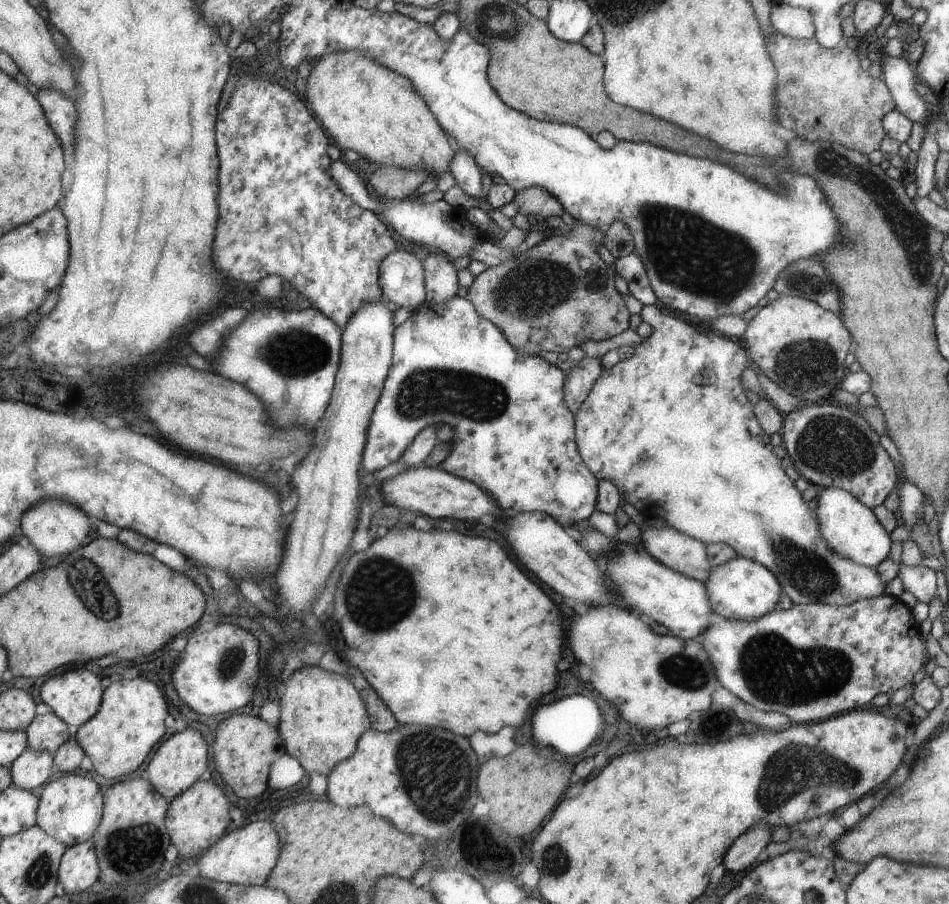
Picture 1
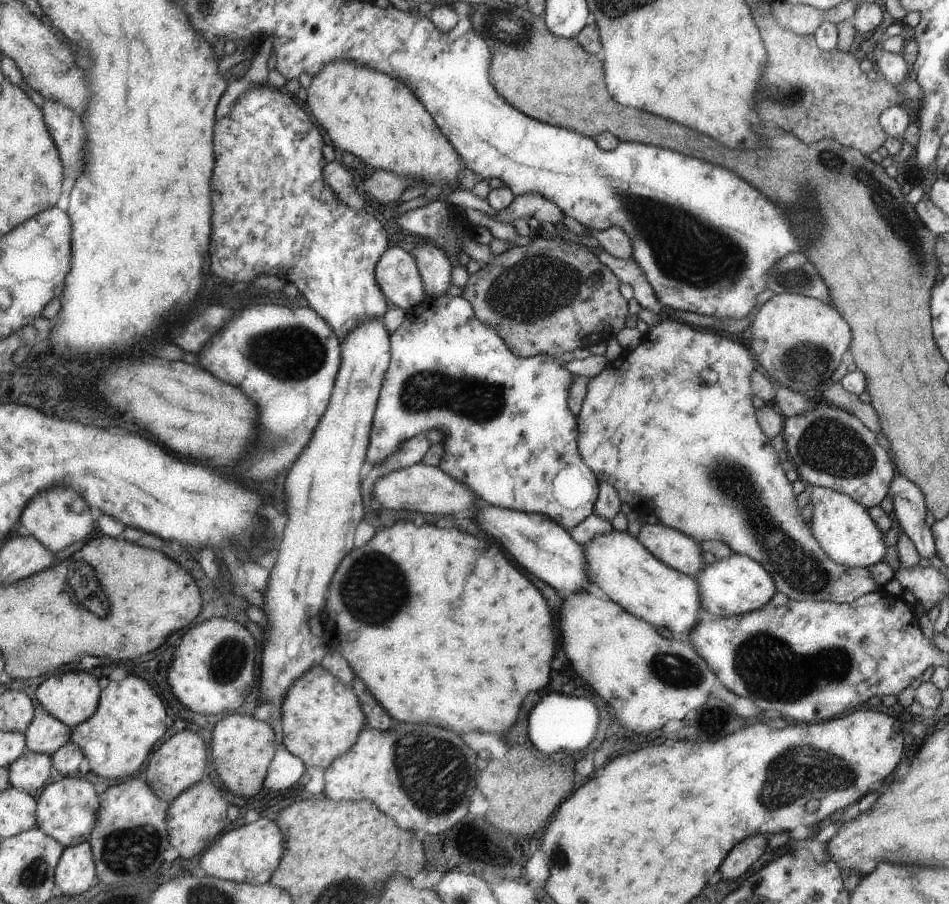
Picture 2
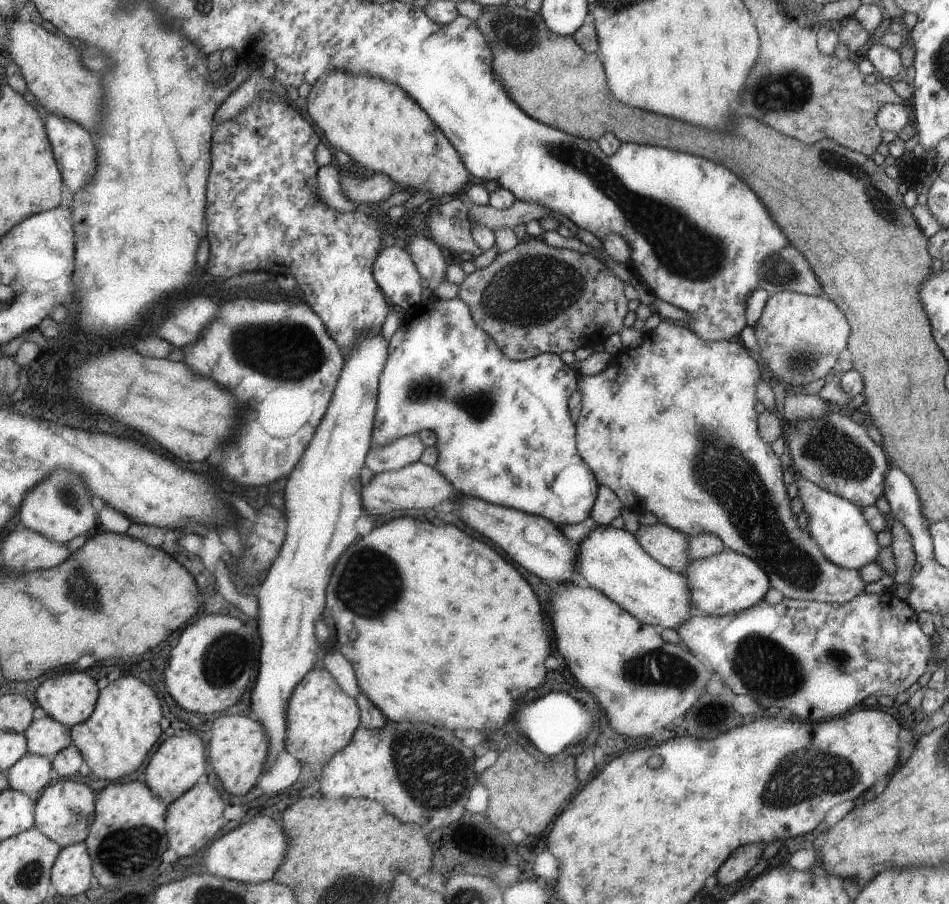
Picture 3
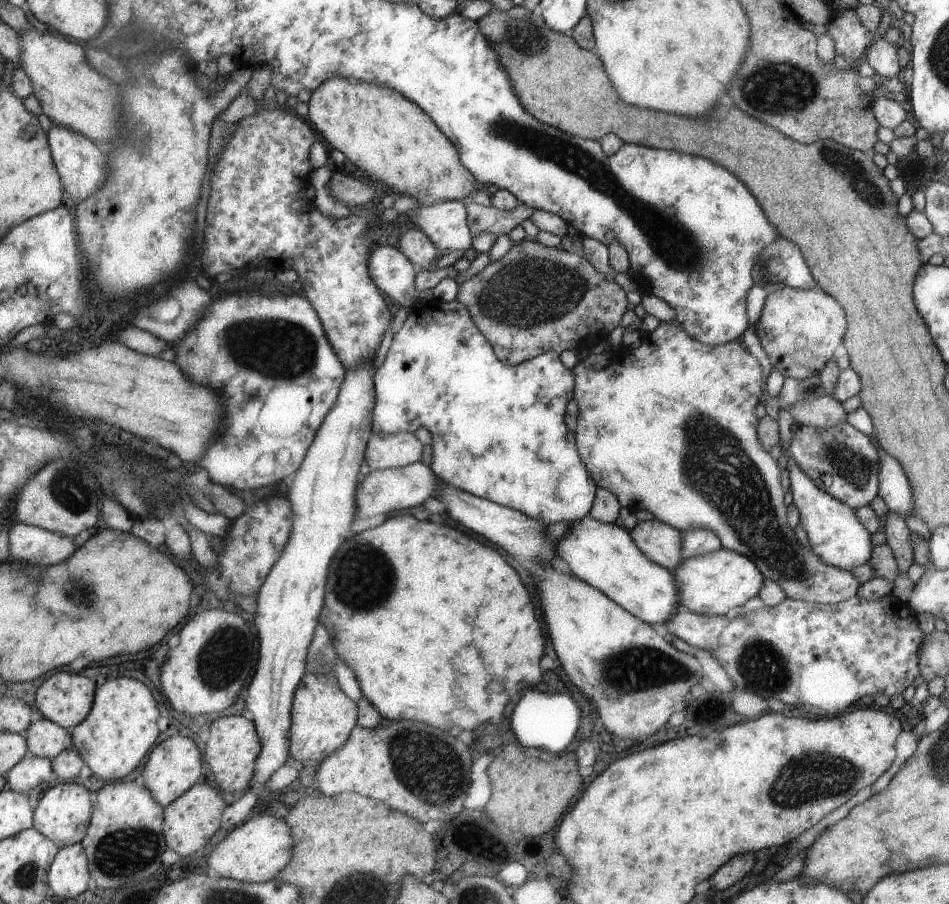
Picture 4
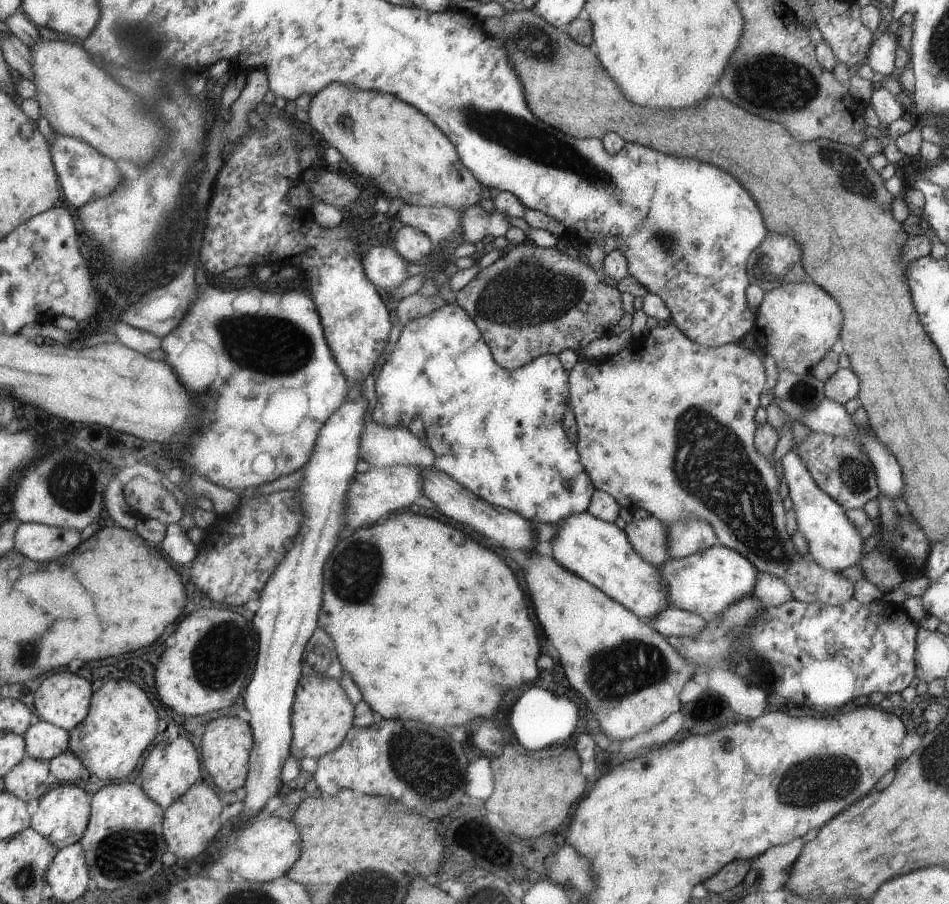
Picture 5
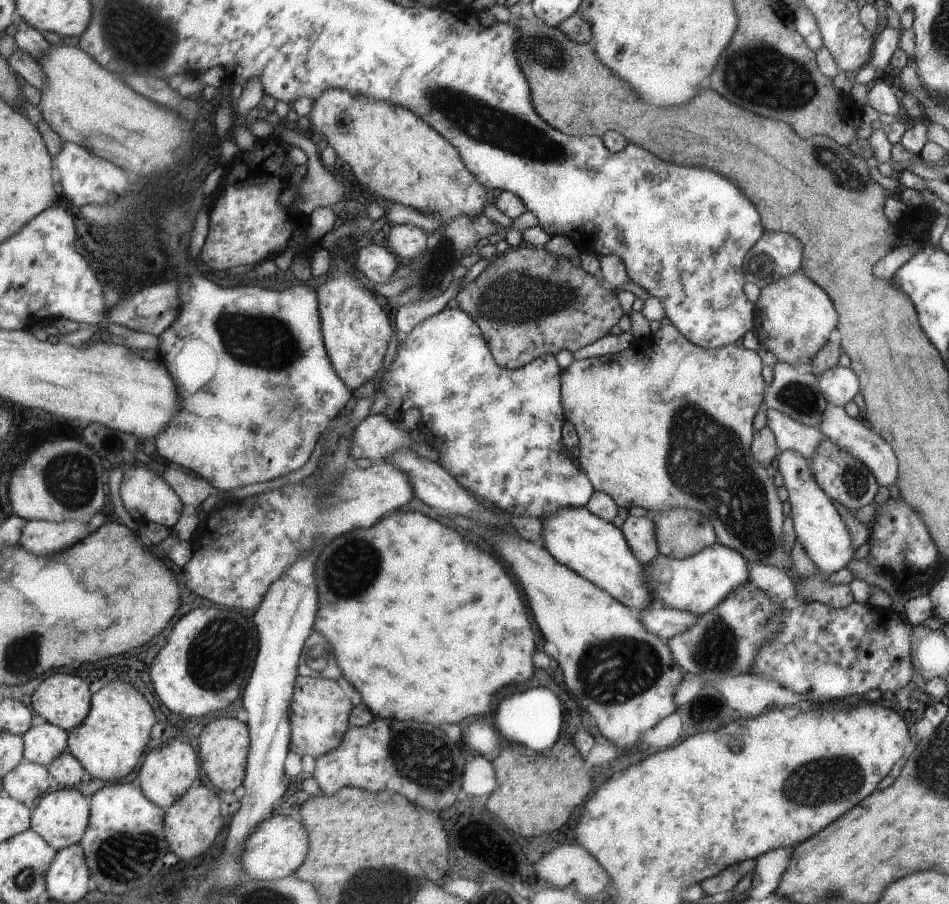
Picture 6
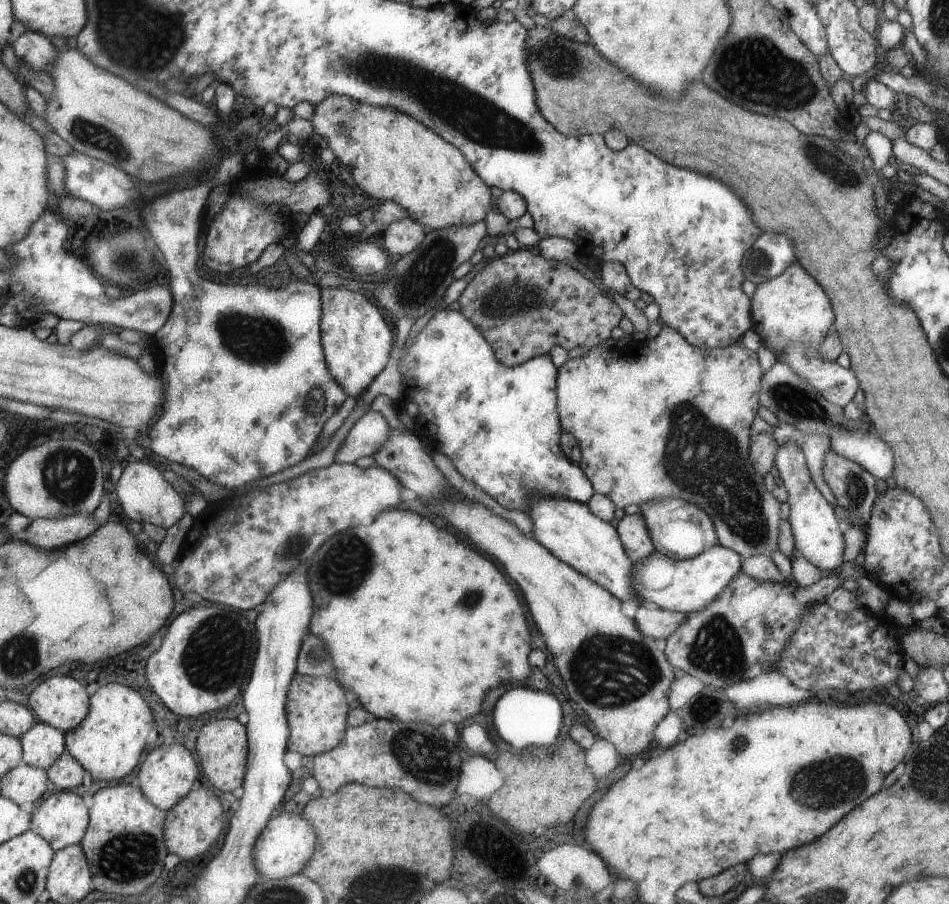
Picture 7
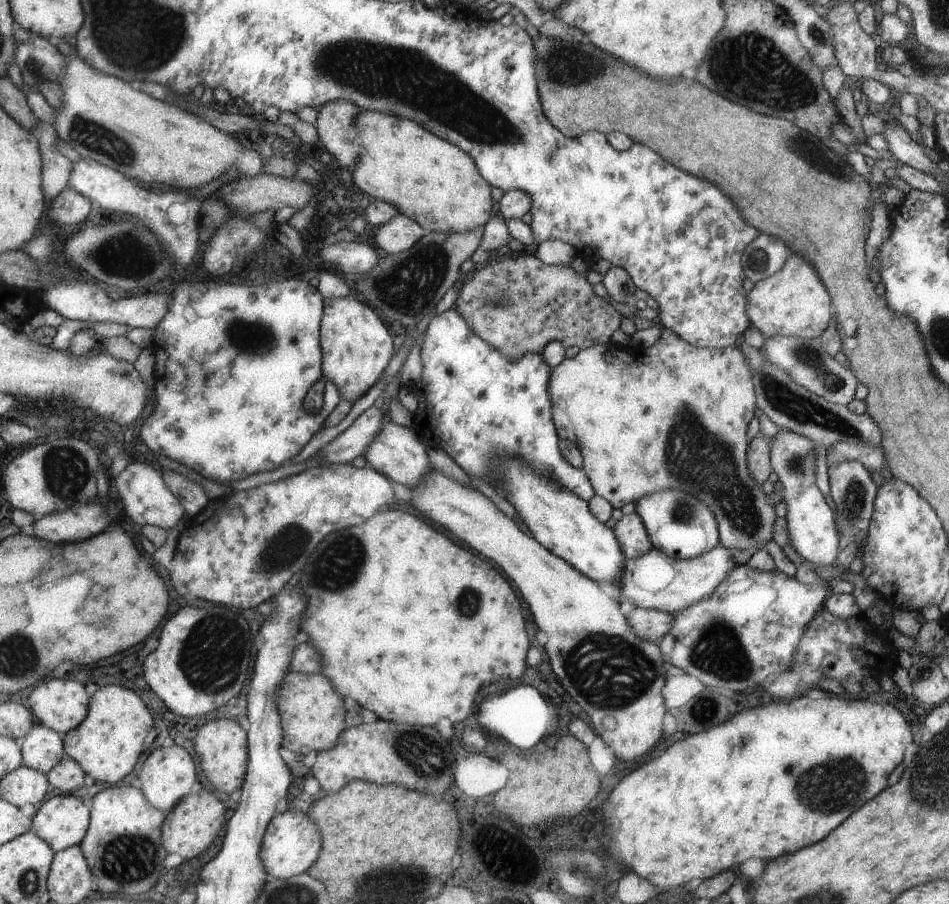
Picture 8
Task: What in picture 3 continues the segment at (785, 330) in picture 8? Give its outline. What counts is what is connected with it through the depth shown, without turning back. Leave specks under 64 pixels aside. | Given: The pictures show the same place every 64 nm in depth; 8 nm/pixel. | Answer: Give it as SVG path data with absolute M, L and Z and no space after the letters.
M781 291L769 295L753 330L760 364L788 385L805 385L829 374L837 352L849 341L846 316L830 299Z

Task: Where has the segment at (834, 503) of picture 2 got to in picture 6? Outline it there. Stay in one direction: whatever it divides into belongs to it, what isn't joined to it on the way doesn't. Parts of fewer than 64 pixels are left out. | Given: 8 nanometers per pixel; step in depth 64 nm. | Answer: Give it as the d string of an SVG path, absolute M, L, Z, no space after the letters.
M783 450L777 456L777 469L783 477L783 487L789 494L788 502L791 505L790 517L796 536L795 540L801 544L809 560L825 576L842 569L852 558L856 548L849 540L849 534L837 510L833 510L829 496L825 496L817 488L818 484L815 484L805 458L793 450Z

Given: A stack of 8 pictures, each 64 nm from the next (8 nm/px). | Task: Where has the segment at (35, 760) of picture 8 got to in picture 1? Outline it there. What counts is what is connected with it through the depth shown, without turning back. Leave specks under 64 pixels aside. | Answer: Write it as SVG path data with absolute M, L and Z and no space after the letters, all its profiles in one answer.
M55 712L37 716L26 732L31 748L49 750L53 754L71 739L69 724L63 718L59 718Z

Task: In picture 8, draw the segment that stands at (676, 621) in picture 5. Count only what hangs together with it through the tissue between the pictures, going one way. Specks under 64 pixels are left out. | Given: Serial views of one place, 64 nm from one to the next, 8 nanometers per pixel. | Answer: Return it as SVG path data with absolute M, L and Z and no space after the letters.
M634 607L626 614L626 618L633 632L646 641L660 639L674 622L674 616L671 613L643 607Z

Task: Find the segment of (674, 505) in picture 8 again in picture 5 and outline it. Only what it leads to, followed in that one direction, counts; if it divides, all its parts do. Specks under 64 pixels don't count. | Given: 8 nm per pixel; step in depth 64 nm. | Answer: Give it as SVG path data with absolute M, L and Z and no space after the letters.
M681 518L673 524L668 524L668 527L670 541L667 542L667 548L670 549L671 559L681 559L718 545L714 528L703 520Z

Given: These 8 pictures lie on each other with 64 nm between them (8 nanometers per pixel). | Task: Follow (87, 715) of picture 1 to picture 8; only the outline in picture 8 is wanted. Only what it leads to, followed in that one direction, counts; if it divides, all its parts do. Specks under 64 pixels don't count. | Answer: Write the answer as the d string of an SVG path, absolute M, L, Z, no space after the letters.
M63 678L45 680L28 698L38 722L63 735L87 718L90 702L83 684Z

